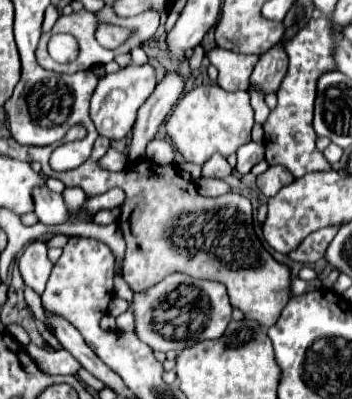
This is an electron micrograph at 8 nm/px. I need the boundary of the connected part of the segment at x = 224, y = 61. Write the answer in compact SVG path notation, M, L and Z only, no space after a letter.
M219 47L209 51L207 55L209 61L219 69L219 79L217 79L219 87L223 87L225 91L247 89L249 75L255 63L259 61L259 55L239 55L239 53L223 51Z

